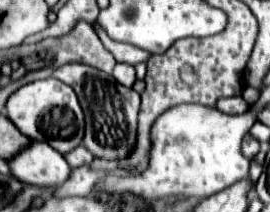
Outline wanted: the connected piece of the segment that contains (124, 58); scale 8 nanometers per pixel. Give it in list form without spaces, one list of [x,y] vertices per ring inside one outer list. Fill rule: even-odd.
[[[101,34],[99,36],[101,42],[115,54],[115,60],[117,62],[127,62],[127,64],[137,64],[137,62],[147,62],[149,60],[149,52],[145,50],[139,50],[135,46],[129,46],[129,44],[117,44],[117,42],[111,42],[107,34]]]

